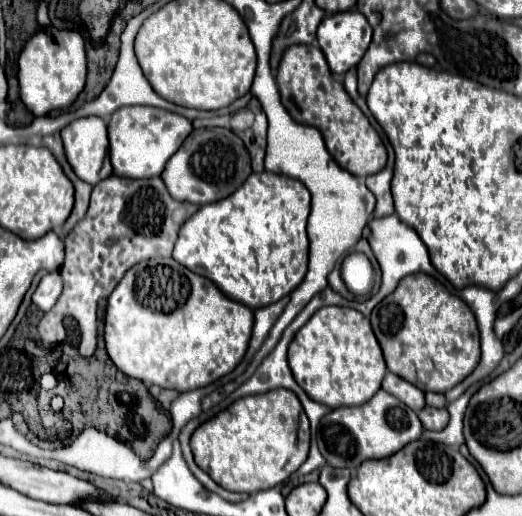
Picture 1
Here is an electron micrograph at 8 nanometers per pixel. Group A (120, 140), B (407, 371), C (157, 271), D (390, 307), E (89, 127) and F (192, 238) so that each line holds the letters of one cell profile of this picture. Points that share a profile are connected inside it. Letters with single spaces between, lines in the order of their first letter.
A
B D
C
E
F

